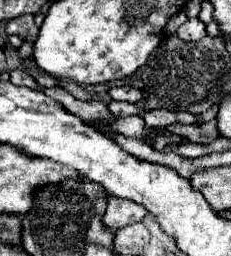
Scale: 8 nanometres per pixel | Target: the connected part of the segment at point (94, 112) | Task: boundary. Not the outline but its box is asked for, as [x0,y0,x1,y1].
[40,87,114,123]

